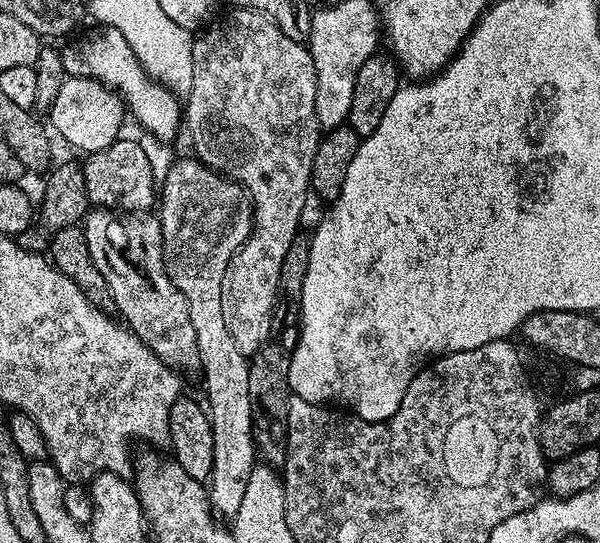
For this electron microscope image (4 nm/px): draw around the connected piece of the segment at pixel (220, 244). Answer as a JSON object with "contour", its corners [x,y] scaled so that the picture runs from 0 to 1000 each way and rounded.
{"contour":[[[328,289],[315,291],[303,295],[298,291],[295,297],[290,297],[283,308],[278,330],[267,339],[267,381],[270,374],[270,389],[267,387],[267,401],[270,405],[270,471],[273,473],[273,488],[277,490],[280,510],[287,517],[287,525],[293,525],[293,532],[300,532],[300,540],[307,540],[307,554],[313,554],[313,578],[320,582],[320,599],[327,606],[327,635],[333,643],[333,665],[337,667],[333,692],[337,691],[337,713],[343,718],[340,748],[347,759],[350,781],[353,783],[353,812],[357,814],[353,820],[353,864],[350,866],[350,880],[347,884],[350,930],[372,958],[383,959],[388,958],[392,945],[400,937],[400,923],[407,923],[407,901],[413,901],[413,878],[420,875],[420,864],[427,858],[427,818],[423,814],[423,792],[427,786],[423,764],[427,772],[427,751],[422,735],[417,733],[417,726],[413,724],[417,663],[397,641],[393,628],[380,613],[380,599],[373,599],[373,562],[367,562],[367,532],[373,517],[373,495],[380,495],[380,481],[387,481],[390,468],[402,459],[407,444],[417,433],[417,424],[423,420],[423,400],[417,378],[417,361],[410,357],[410,348],[402,337],[393,337],[388,330],[350,313]]]}

